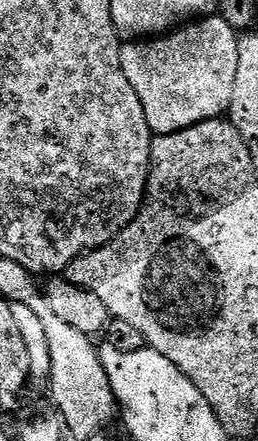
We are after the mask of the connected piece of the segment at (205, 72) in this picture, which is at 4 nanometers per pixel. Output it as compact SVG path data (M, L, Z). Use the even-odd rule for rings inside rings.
M204 16L162 36L155 36L150 40L127 40L120 45L121 68L129 84L133 84L133 92L137 92L141 108L145 108L145 120L152 135L172 134L230 111L231 101L240 81L237 76L238 43L239 34L224 18Z

